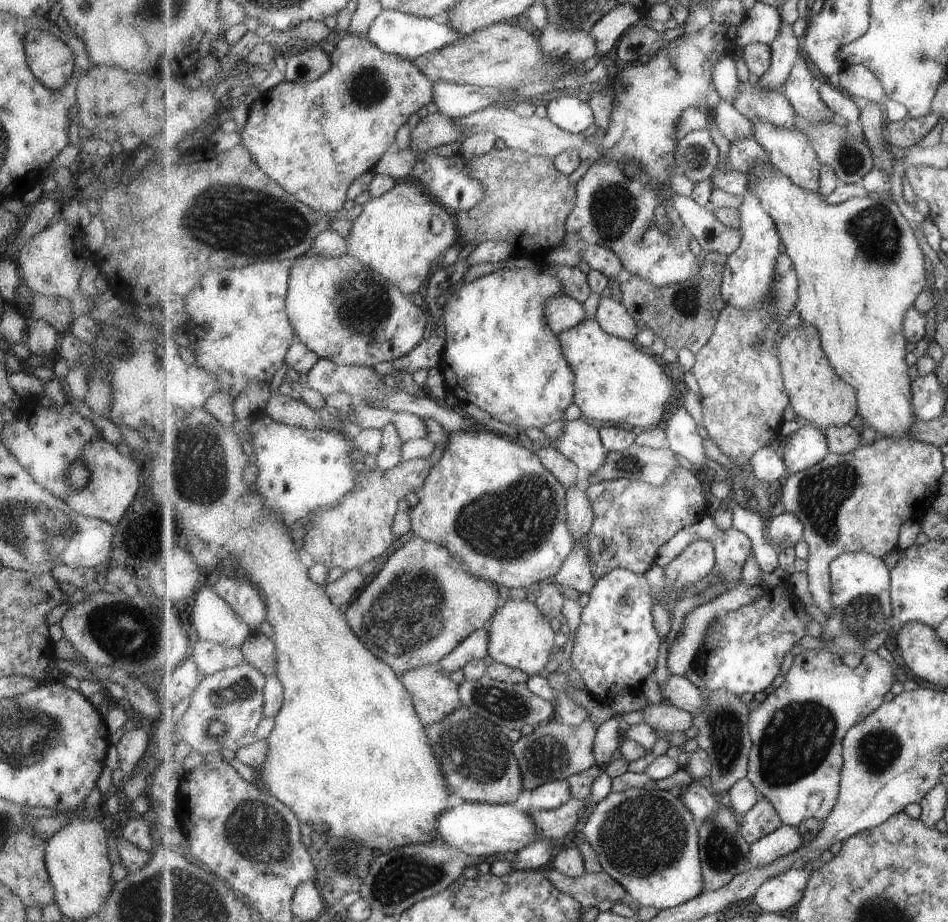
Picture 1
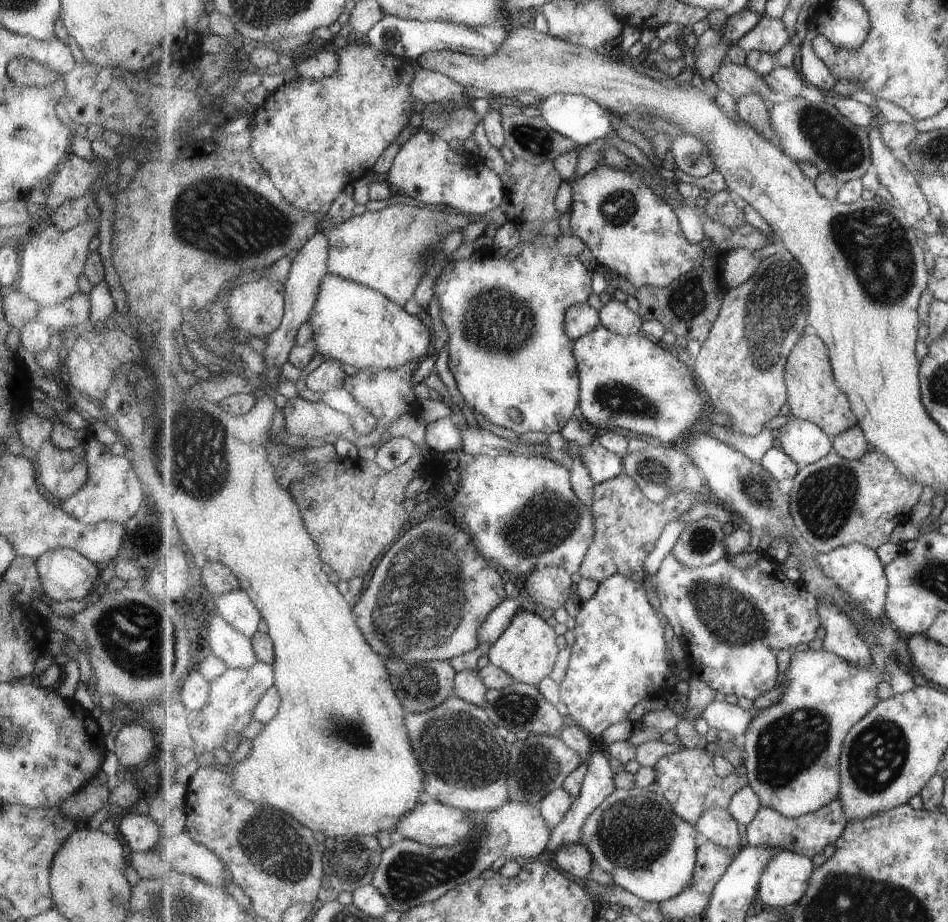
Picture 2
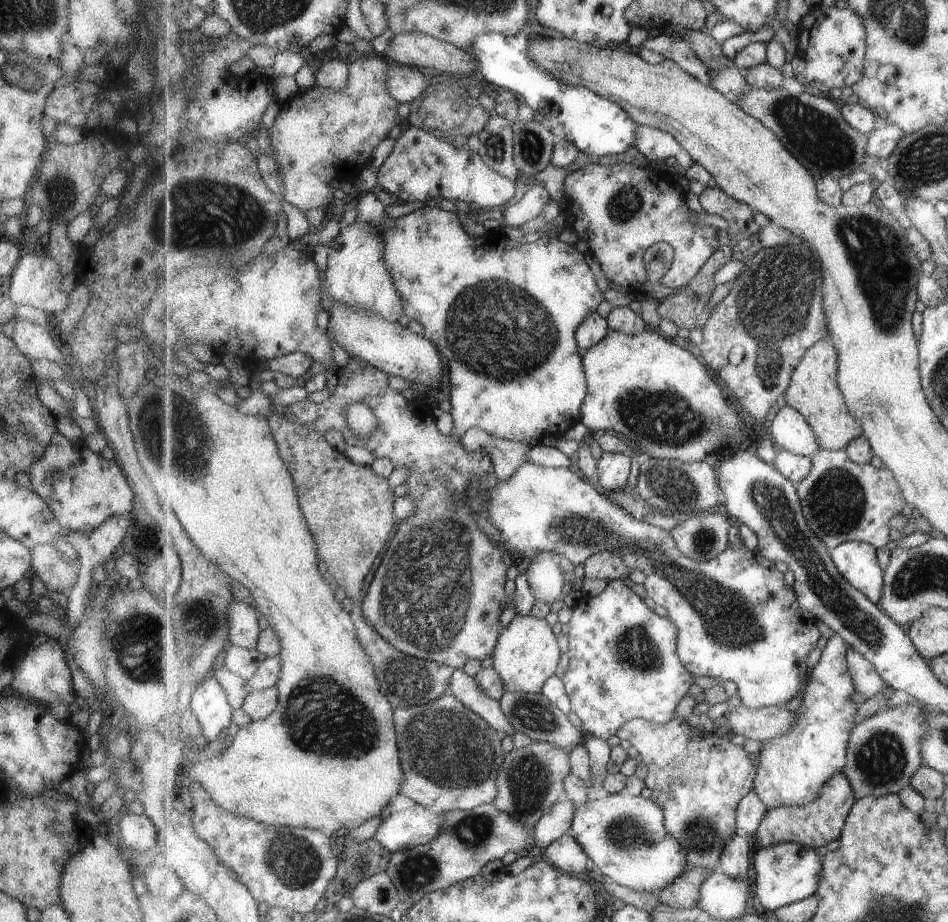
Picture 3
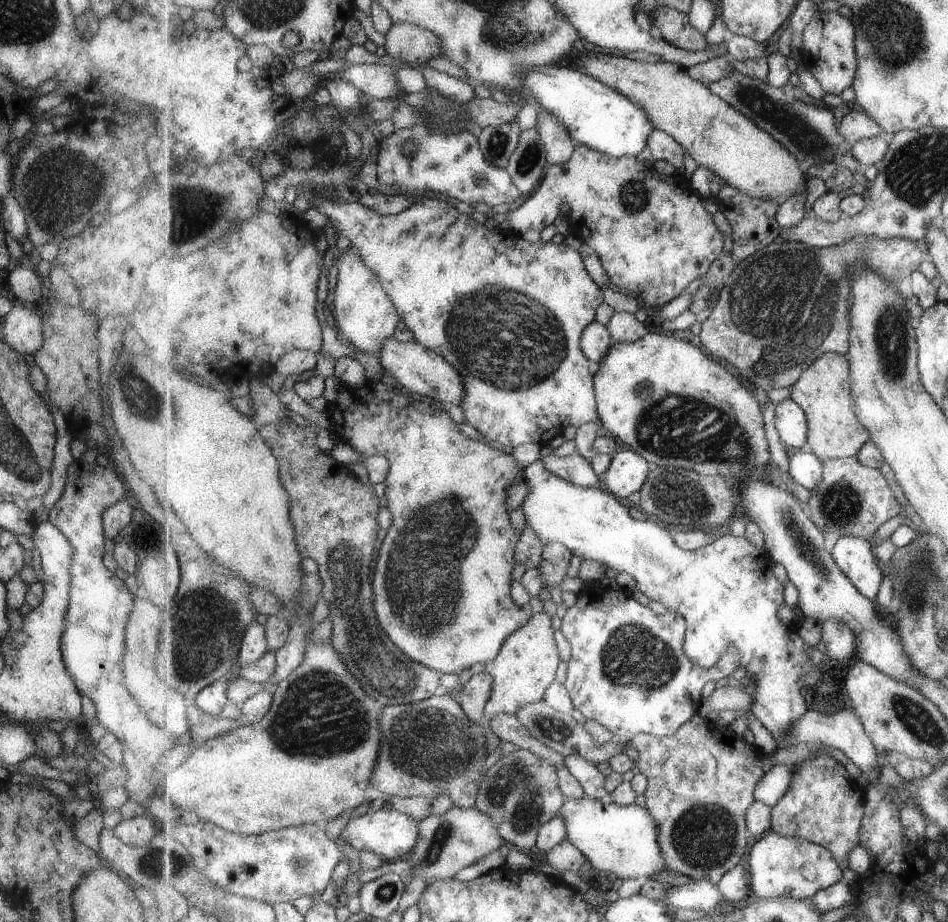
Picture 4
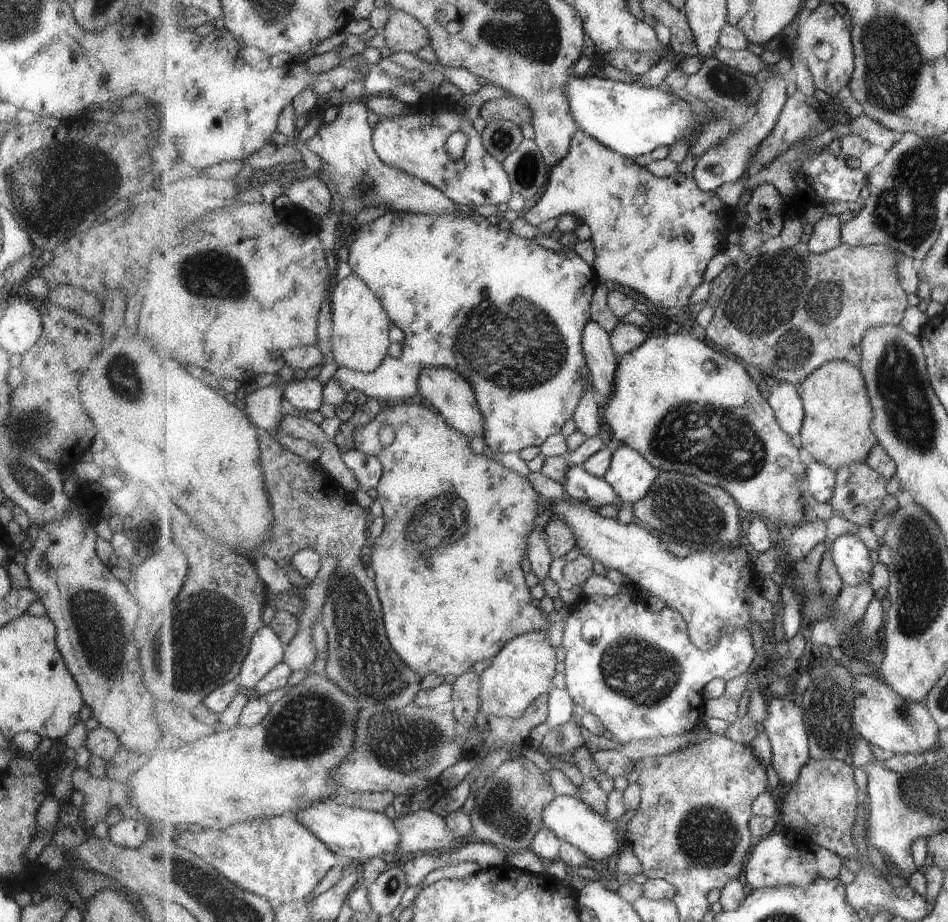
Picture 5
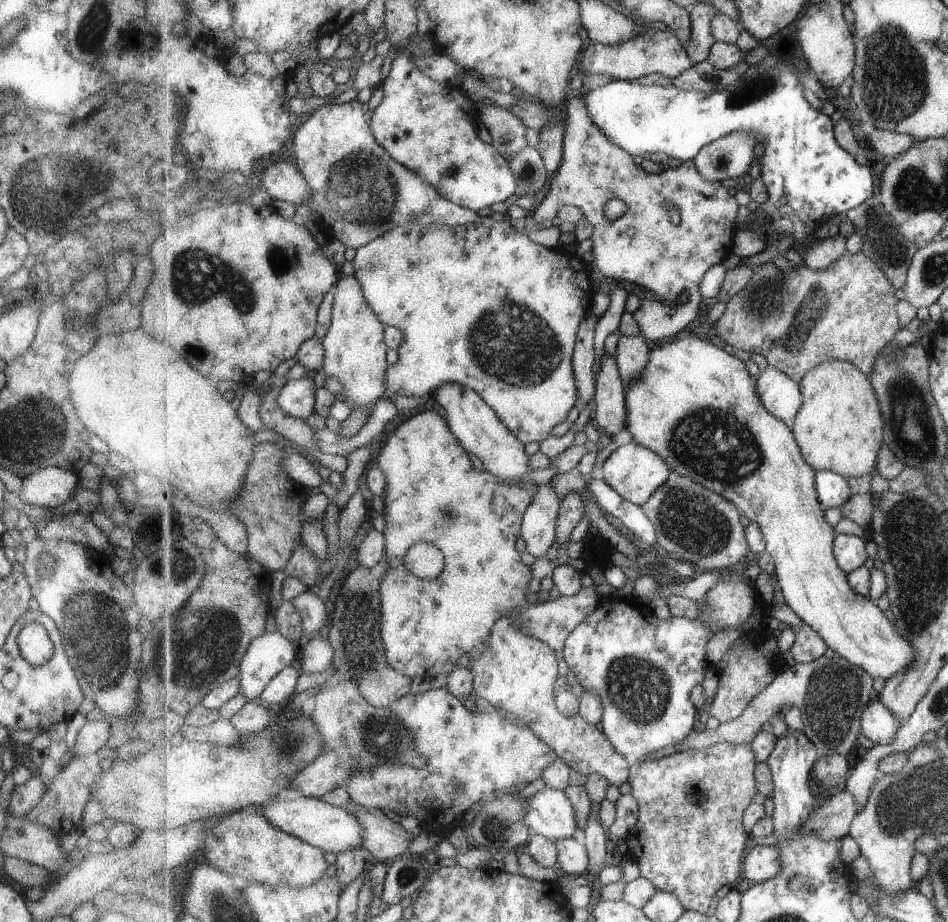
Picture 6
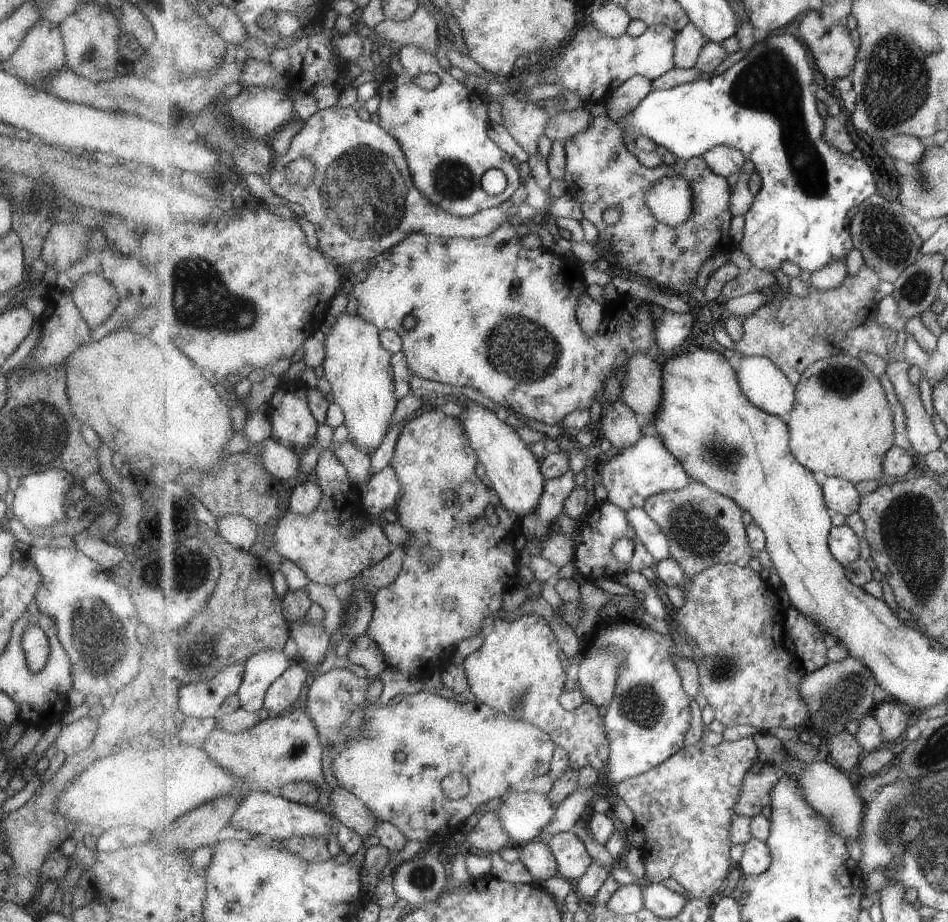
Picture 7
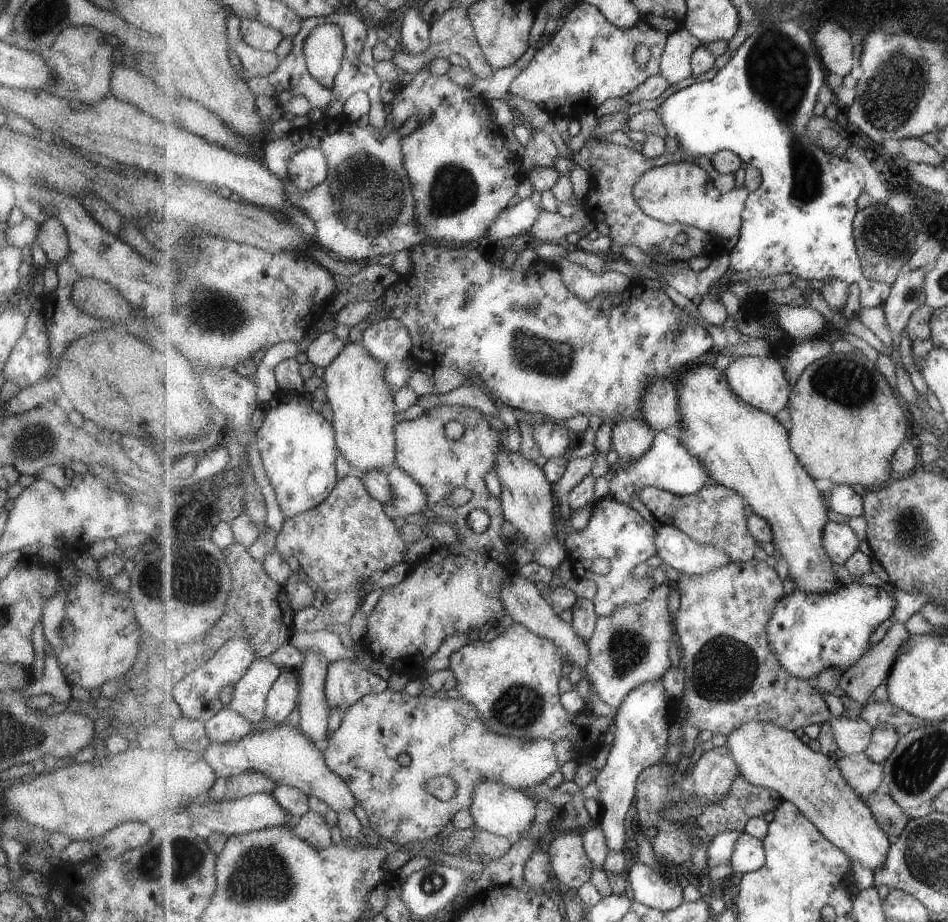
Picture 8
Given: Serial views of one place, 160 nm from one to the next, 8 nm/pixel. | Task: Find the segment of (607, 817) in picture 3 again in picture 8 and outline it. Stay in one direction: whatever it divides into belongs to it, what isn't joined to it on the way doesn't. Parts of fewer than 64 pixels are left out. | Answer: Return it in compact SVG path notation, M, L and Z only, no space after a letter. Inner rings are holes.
M483 780L475 786L470 814L476 827L509 838L509 841L514 843L529 830L530 824L533 824L533 820L537 816L537 806L538 802L535 802L526 790L511 788L495 780Z

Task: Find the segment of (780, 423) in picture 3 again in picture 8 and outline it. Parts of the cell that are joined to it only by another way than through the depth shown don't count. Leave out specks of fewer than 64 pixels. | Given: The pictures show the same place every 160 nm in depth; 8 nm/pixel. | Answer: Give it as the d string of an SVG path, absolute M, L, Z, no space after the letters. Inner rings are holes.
M743 356L731 361L729 367L724 370L727 382L731 390L756 409L770 413L773 417L777 416L783 408L788 408L791 397L790 380L787 380L786 370L781 360L775 356Z

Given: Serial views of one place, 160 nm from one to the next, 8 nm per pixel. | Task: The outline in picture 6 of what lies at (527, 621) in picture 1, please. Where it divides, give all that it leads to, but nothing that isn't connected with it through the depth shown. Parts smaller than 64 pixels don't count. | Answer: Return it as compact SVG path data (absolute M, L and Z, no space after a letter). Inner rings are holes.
M507 617L498 620L491 631L490 647L478 659L471 661L474 692L495 709L513 713L523 724L533 729L555 749L573 770L583 774L597 773L617 787L630 780L631 764L619 752L600 726L589 724L581 715L566 717L555 706L555 682L559 676L559 660L546 642L522 633Z

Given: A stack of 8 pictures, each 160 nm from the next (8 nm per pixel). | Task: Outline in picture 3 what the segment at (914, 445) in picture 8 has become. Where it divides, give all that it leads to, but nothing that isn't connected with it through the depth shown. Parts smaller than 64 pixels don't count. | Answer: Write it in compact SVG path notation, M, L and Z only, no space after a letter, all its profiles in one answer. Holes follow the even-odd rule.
M829 338L820 340L814 344L809 351L806 352L803 360L794 368L790 387L785 394L786 404L792 406L795 410L803 413L807 422L814 428L815 434L818 436L819 442L825 451L847 451L851 460L859 464L865 464L873 460L873 447L869 439L864 435L862 424L850 413L846 396L838 385L838 350Z

